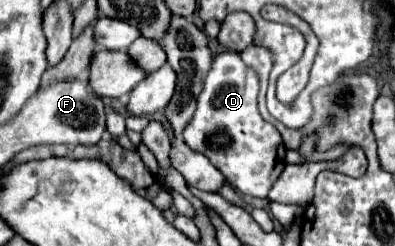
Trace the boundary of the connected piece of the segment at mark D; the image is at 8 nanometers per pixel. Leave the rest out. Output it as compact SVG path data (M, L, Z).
M224 51L224 53L216 55L212 61L212 67L204 79L204 89L198 95L198 107L194 111L194 117L184 129L186 145L200 151L202 155L206 155L216 169L224 171L224 177L228 179L228 183L234 189L238 189L242 195L250 195L250 197L268 195L268 191L272 189L272 185L276 183L276 179L280 177L280 173L284 169L284 155L286 155L286 147L282 143L280 133L270 123L266 123L262 119L262 115L258 113L258 101L256 101L258 91L260 91L258 73L240 59L240 53Z

